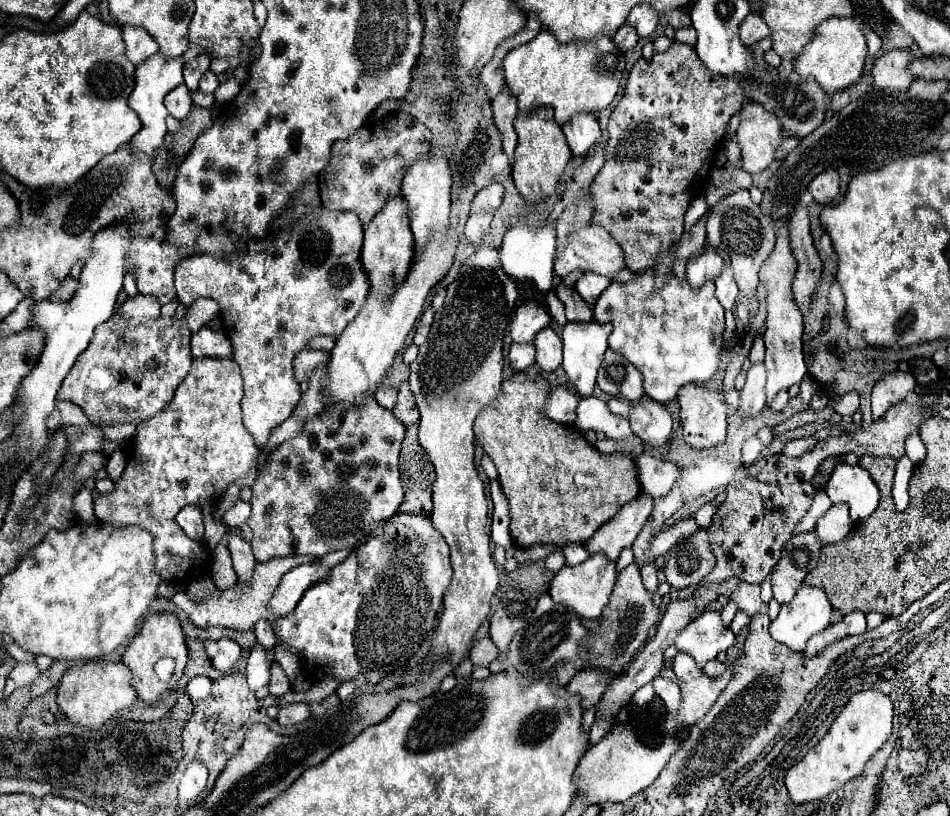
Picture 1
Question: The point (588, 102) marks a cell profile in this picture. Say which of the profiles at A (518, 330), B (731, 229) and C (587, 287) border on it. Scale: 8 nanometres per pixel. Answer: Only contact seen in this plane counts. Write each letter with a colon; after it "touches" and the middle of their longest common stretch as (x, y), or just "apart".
A: apart
B: apart
C: apart

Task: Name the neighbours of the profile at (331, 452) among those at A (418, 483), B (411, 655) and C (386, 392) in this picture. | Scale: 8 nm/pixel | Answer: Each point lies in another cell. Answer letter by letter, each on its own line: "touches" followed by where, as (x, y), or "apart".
A: touches (399, 471)
B: touches (373, 527)
C: touches (379, 404)

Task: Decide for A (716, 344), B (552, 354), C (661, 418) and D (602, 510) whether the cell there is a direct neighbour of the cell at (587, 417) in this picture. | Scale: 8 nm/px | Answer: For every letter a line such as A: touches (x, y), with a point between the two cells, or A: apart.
A: apart
B: apart
C: touches (630, 426)
D: touches (577, 429)

